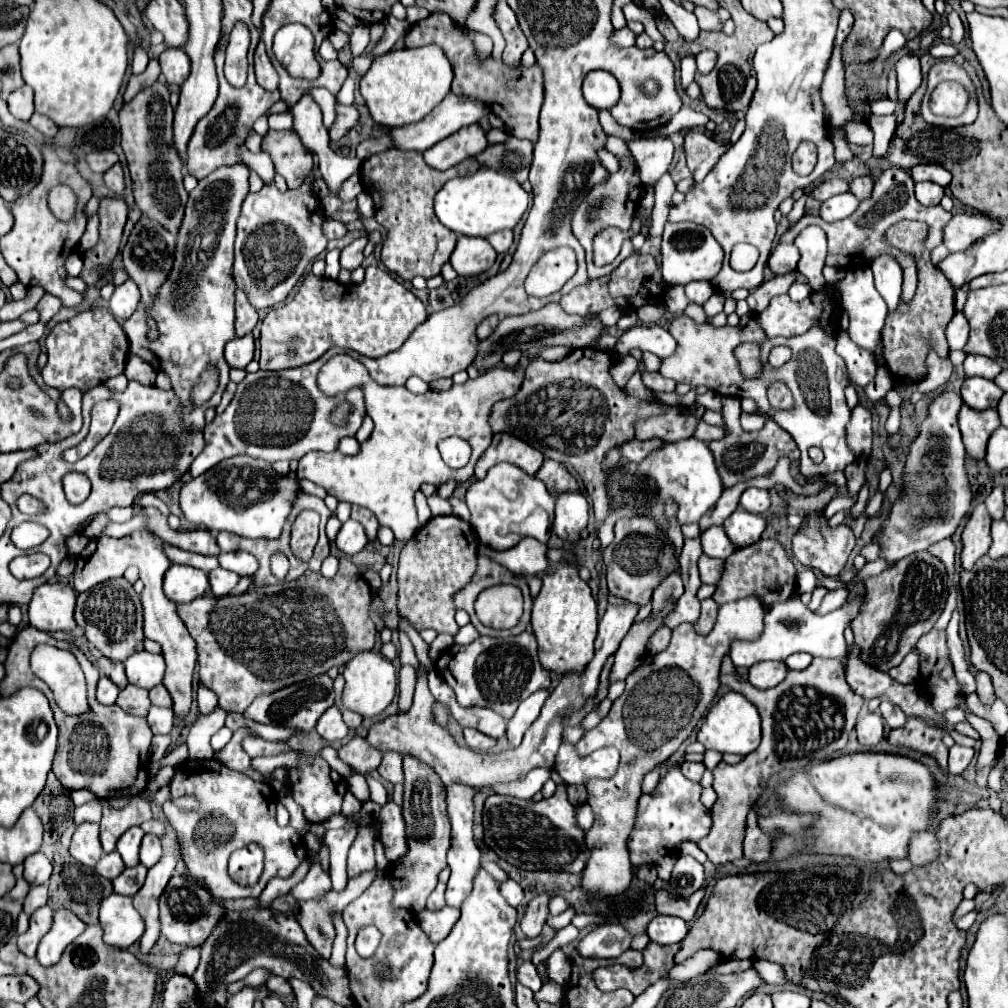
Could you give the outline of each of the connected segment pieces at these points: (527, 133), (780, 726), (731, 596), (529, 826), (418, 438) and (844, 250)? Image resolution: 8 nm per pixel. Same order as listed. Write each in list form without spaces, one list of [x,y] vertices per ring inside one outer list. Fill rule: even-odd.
[[[432,13],[428,19],[422,19],[410,27],[410,31],[404,37],[406,47],[420,47],[428,43],[436,43],[438,47],[444,49],[446,57],[452,63],[454,69],[454,81],[452,81],[452,93],[462,93],[476,97],[488,109],[498,115],[508,131],[518,137],[518,139],[528,139],[536,143],[538,139],[538,113],[540,105],[544,101],[544,77],[542,69],[538,65],[504,65],[502,59],[480,59],[476,55],[474,41],[464,35],[464,31],[446,15],[446,13]]]
[[[726,657],[722,663],[720,681],[730,689],[746,695],[746,699],[758,707],[762,717],[762,741],[758,749],[746,755],[740,763],[736,765],[718,763],[716,769],[712,771],[714,773],[712,787],[718,793],[718,799],[710,809],[714,823],[708,837],[702,839],[698,847],[708,855],[708,859],[714,865],[724,865],[742,857],[746,813],[762,793],[768,777],[784,769],[790,771],[804,769],[808,765],[830,759],[840,749],[844,749],[848,743],[848,733],[854,729],[856,717],[864,703],[864,699],[856,695],[846,683],[844,665],[842,661],[836,659],[816,657],[804,671],[788,671],[786,679],[778,687],[760,691],[756,687],[752,689],[748,681],[742,681],[730,657]]]
[[[760,539],[748,547],[736,549],[728,559],[722,575],[722,583],[718,585],[712,599],[718,605],[724,605],[728,601],[746,597],[756,593],[764,606],[770,606],[777,602],[787,601],[795,592],[796,567],[786,555],[784,547],[774,539]]]
[[[560,785],[550,799],[532,801],[532,799],[516,799],[510,795],[490,795],[484,805],[484,841],[488,847],[494,849],[498,857],[508,861],[514,867],[524,871],[568,871],[580,873],[588,861],[590,847],[584,841],[586,833],[576,825],[576,807],[568,801],[566,789]]]
[[[334,355],[320,371],[318,375],[318,385],[324,393],[342,393],[344,389],[348,391],[350,387],[362,385],[364,387],[364,397],[366,397],[366,411],[374,421],[374,431],[370,435],[370,439],[366,443],[360,445],[360,453],[354,457],[342,457],[342,453],[319,452],[312,451],[306,453],[300,459],[298,471],[296,475],[300,479],[308,479],[320,487],[324,487],[328,491],[328,495],[334,495],[338,501],[348,501],[352,505],[360,505],[370,509],[380,525],[386,525],[394,531],[396,539],[406,543],[410,541],[412,535],[416,535],[416,529],[420,529],[420,523],[416,521],[416,509],[414,509],[414,493],[420,489],[422,483],[432,483],[436,487],[448,483],[448,481],[458,481],[460,485],[466,483],[468,479],[472,479],[472,471],[474,465],[478,461],[478,457],[488,449],[490,441],[492,441],[492,431],[488,425],[488,415],[490,409],[496,401],[500,399],[508,399],[512,395],[516,395],[518,387],[524,381],[524,367],[492,367],[488,371],[484,371],[482,375],[478,375],[476,379],[468,379],[464,385],[452,385],[452,389],[436,393],[432,391],[432,395],[428,395],[430,391],[422,393],[422,395],[414,395],[410,393],[406,387],[382,387],[378,383],[374,383],[372,379],[368,379],[368,371],[364,365],[360,365],[358,361],[354,361],[350,355]],[[446,437],[462,437],[464,441],[470,443],[472,447],[472,457],[468,461],[466,467],[462,469],[450,469],[438,451],[438,443]]]
[[[888,167],[888,169],[882,173],[882,177],[876,181],[874,191],[872,191],[872,197],[866,199],[866,201],[862,201],[860,207],[852,213],[852,217],[846,217],[846,219],[842,219],[842,221],[834,221],[834,223],[826,223],[822,217],[804,215],[794,227],[790,227],[790,229],[782,235],[780,241],[792,243],[792,241],[800,235],[802,229],[806,229],[808,225],[818,225],[818,227],[822,227],[824,233],[828,235],[828,259],[826,259],[826,265],[834,265],[834,267],[842,267],[842,269],[846,269],[846,267],[852,269],[852,267],[870,265],[870,261],[872,261],[878,253],[882,253],[882,251],[886,251],[886,253],[890,251],[890,255],[894,255],[894,253],[892,253],[892,247],[886,243],[886,237],[884,237],[884,233],[886,233],[894,223],[900,223],[900,221],[904,221],[904,219],[912,219],[912,221],[928,221],[930,225],[942,225],[942,223],[948,223],[950,217],[952,217],[952,213],[944,211],[942,205],[938,205],[938,207],[924,207],[924,205],[920,205],[920,203],[916,201],[916,197],[914,197],[914,181],[912,181],[912,177],[910,177],[910,173],[908,173],[906,169]]]

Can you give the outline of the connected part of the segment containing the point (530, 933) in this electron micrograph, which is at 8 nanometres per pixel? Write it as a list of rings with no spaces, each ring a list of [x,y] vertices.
[[[538,895],[528,903],[526,913],[520,919],[520,929],[526,933],[528,939],[534,939],[540,935],[548,917],[548,901],[550,901],[548,895]]]

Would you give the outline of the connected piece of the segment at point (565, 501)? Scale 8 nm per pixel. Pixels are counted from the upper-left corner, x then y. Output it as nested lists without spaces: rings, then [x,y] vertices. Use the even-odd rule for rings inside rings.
[[[580,491],[560,493],[556,497],[556,519],[554,519],[554,533],[562,539],[576,541],[578,533],[588,523],[588,501]]]

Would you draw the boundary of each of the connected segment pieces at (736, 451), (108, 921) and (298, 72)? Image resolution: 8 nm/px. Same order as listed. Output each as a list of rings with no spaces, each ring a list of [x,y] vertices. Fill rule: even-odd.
[[[766,419],[766,425],[762,427],[762,431],[756,431],[756,433],[744,433],[744,431],[738,431],[738,425],[730,425],[730,433],[720,441],[708,443],[708,447],[714,453],[716,467],[720,471],[724,487],[732,487],[746,477],[766,475],[768,471],[774,469],[780,457],[788,457],[790,461],[800,459],[800,451],[792,441],[790,433],[780,429],[780,425],[776,425],[776,421],[772,419]]]
[[[112,893],[100,907],[104,941],[114,947],[130,947],[144,933],[144,919],[136,911],[132,897]]]
[[[284,25],[274,37],[274,55],[292,77],[312,81],[320,75],[320,65],[314,57],[314,35],[304,25]]]

